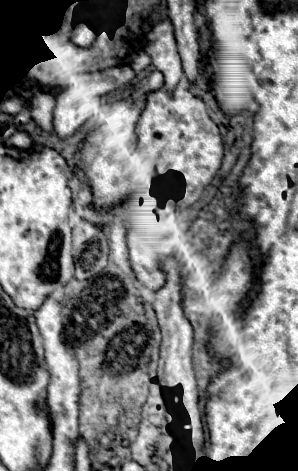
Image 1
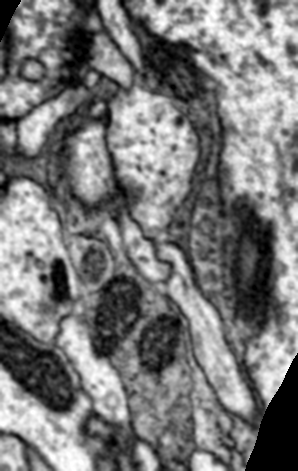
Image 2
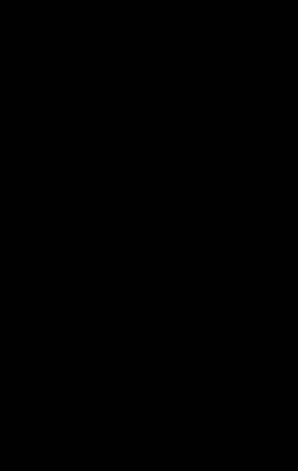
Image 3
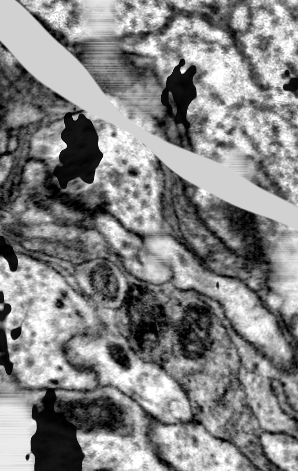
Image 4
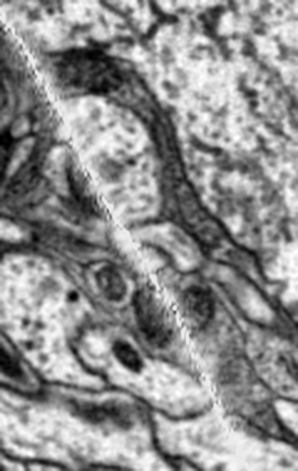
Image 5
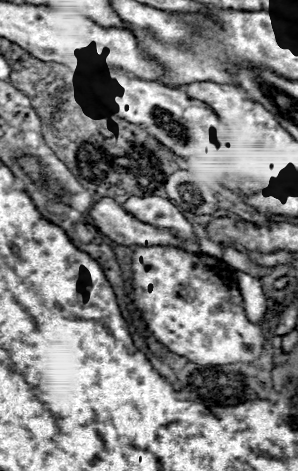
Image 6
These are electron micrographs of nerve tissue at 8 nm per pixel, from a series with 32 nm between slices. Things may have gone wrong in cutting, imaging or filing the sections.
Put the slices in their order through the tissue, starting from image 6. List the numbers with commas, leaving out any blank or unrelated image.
6, 5, 4, 2, 1

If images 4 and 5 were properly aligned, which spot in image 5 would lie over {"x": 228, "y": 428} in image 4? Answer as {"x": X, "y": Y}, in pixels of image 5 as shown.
{"x": 236, "y": 403}

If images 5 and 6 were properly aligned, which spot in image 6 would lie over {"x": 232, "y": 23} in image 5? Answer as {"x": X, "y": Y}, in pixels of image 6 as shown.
{"x": 78, "y": 447}

